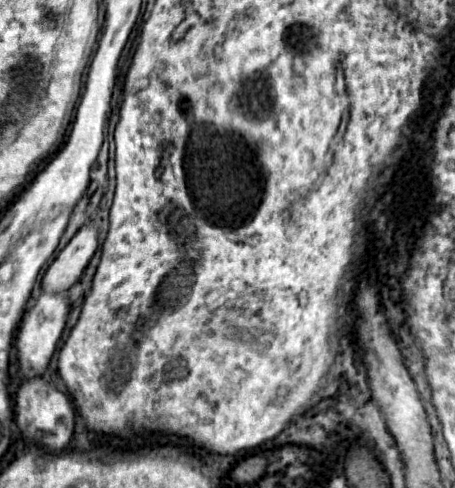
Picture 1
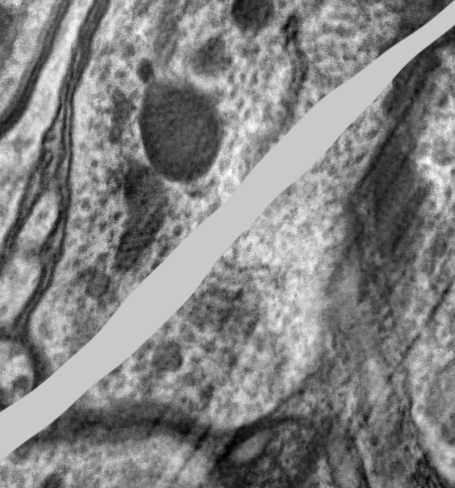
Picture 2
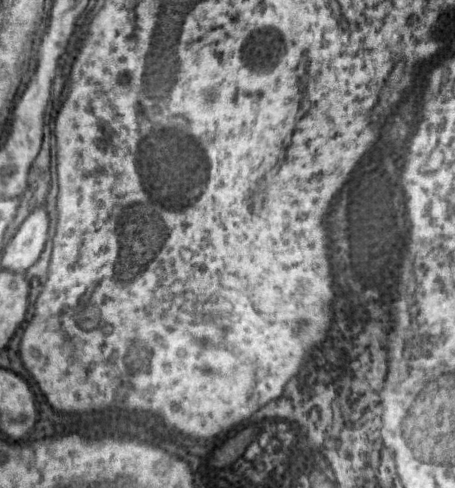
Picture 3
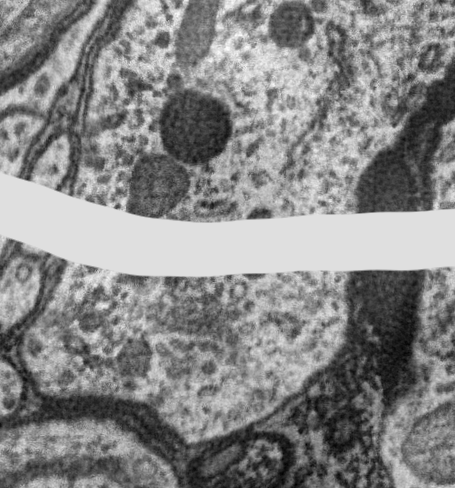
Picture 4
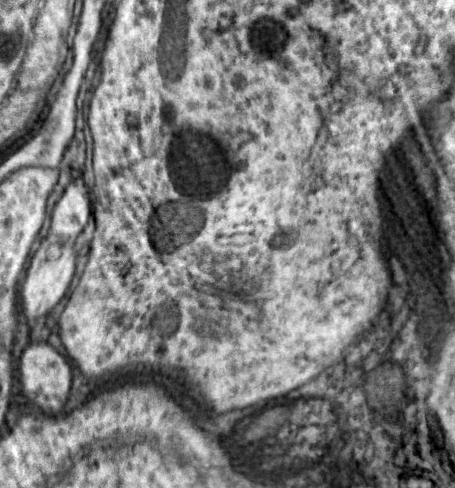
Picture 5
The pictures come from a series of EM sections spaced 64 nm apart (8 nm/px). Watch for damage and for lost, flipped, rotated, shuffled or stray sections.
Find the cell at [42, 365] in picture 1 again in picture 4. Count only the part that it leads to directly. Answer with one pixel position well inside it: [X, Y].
[10, 301]

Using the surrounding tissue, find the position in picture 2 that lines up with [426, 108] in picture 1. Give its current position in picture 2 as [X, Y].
[400, 94]

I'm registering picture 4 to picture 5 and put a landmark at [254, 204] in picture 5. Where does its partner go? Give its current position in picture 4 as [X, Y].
[237, 173]

